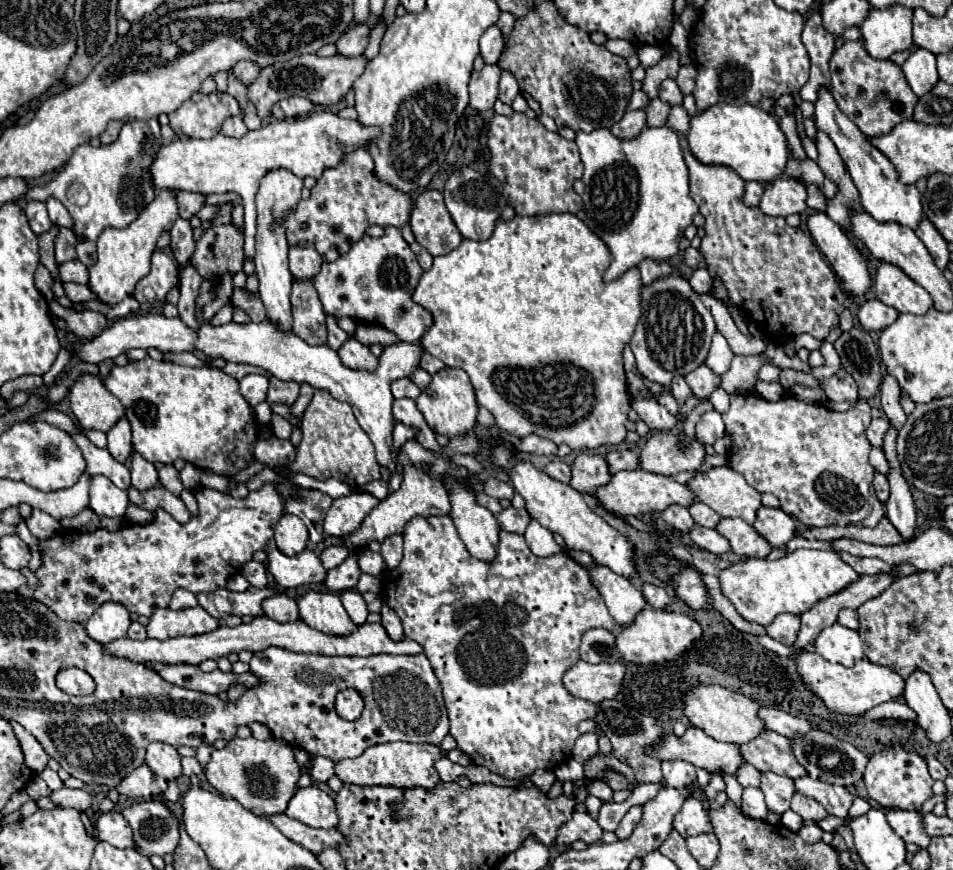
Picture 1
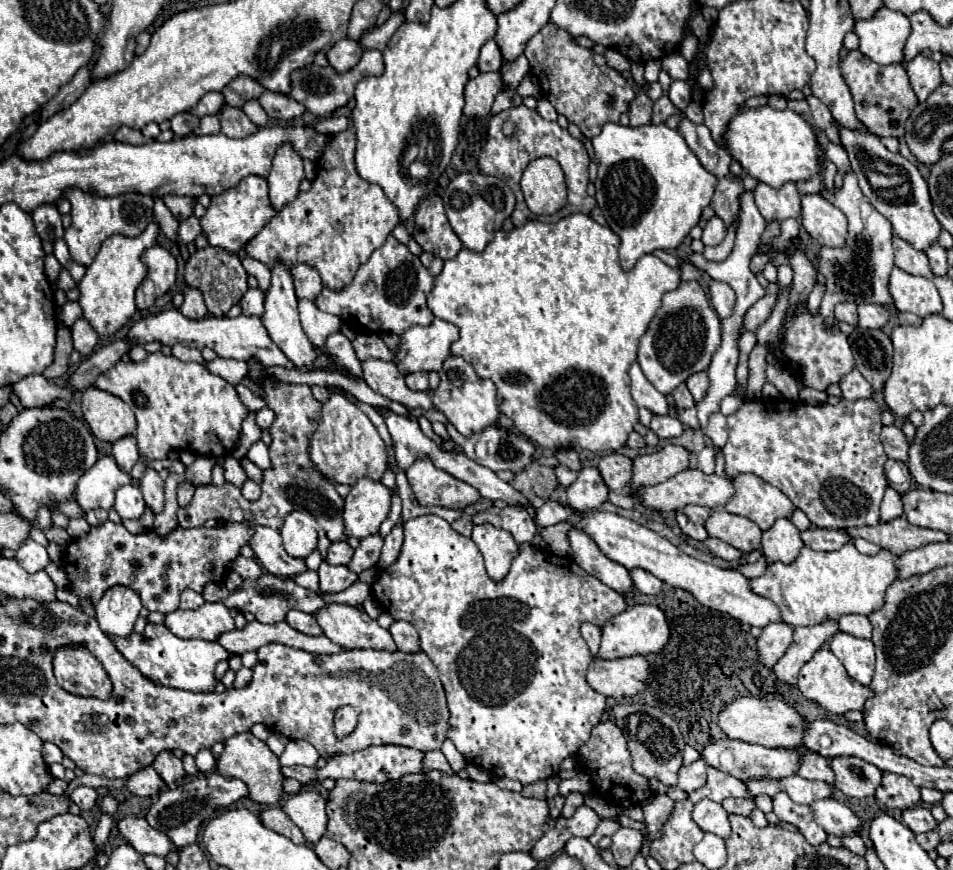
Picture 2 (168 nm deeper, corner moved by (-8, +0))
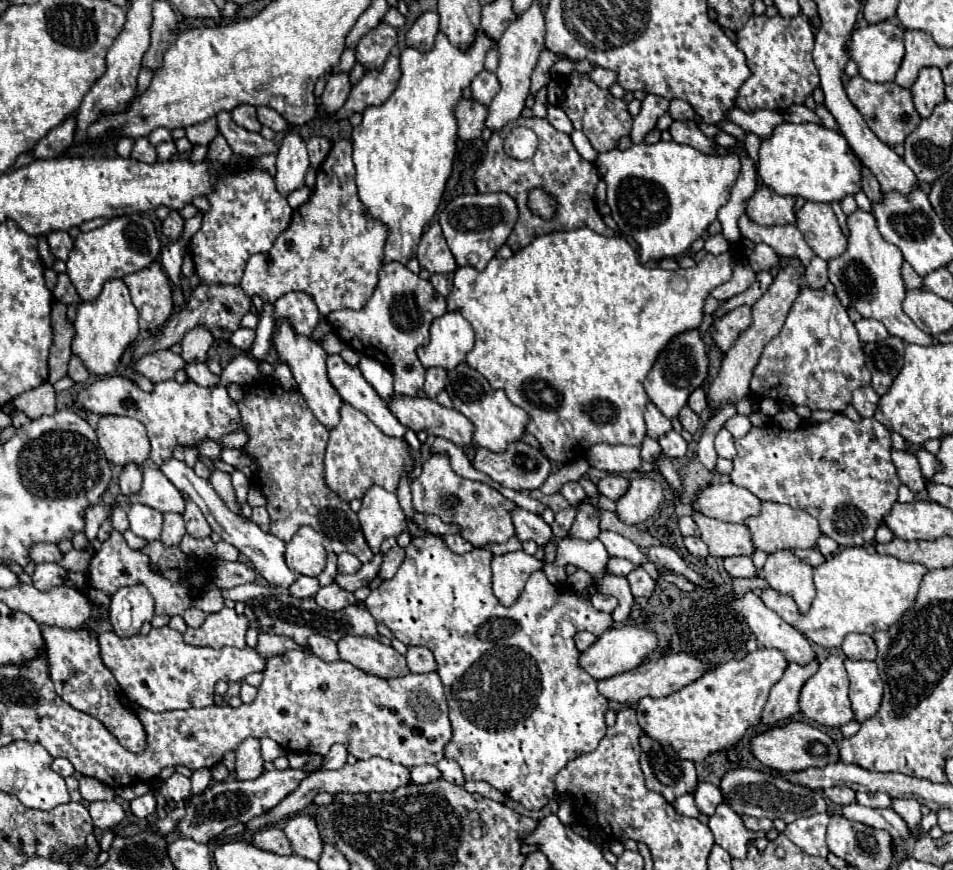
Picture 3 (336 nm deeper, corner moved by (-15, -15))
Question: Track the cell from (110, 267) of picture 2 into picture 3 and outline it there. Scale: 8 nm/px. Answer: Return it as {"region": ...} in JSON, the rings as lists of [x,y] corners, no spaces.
{"region":[[[109,279],[95,301],[85,301],[77,309],[73,353],[81,357],[91,375],[109,375],[117,369],[121,355],[139,335],[139,311],[131,303],[131,295],[123,279]]]}

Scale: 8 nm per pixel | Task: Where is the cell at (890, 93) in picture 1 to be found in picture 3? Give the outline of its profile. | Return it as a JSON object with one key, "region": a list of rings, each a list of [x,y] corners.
{"region":[[[857,75],[847,83],[845,91],[851,103],[859,109],[859,113],[867,121],[869,129],[889,147],[895,147],[897,143],[905,143],[907,135],[921,123],[921,115],[915,111],[911,91],[899,87],[897,83],[871,83],[861,75]]]}

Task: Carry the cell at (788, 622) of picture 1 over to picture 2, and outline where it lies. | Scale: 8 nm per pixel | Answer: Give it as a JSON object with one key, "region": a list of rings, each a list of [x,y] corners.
{"region":[[[784,622],[766,626],[762,634],[756,638],[758,664],[772,668],[782,658],[782,654],[788,650],[788,644],[792,644],[792,626]]]}

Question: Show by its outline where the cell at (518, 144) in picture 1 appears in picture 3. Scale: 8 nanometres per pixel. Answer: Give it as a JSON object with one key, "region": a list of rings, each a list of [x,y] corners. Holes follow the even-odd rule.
{"region":[[[519,117],[511,123],[507,123],[501,131],[493,133],[491,139],[487,141],[487,153],[483,163],[477,167],[475,171],[475,185],[481,193],[495,193],[495,191],[503,191],[507,195],[511,195],[519,207],[519,219],[515,223],[513,233],[507,239],[507,245],[513,251],[519,251],[523,247],[527,247],[527,243],[531,243],[535,237],[545,235],[545,233],[555,233],[555,231],[571,231],[571,229],[579,229],[579,227],[587,227],[599,235],[607,235],[611,237],[613,231],[603,223],[601,215],[595,209],[595,185],[599,183],[599,173],[597,167],[589,161],[585,161],[577,149],[573,147],[571,139],[567,133],[557,131],[547,119],[525,119]],[[517,127],[529,127],[531,131],[535,131],[535,135],[539,137],[539,147],[535,151],[533,159],[527,161],[517,161],[511,159],[503,153],[503,139],[507,137],[507,133]],[[533,187],[543,187],[547,189],[551,195],[555,195],[559,209],[555,213],[555,217],[551,221],[545,221],[541,217],[535,217],[529,207],[527,207],[527,195]]]}

